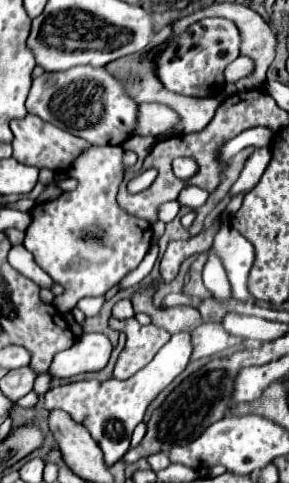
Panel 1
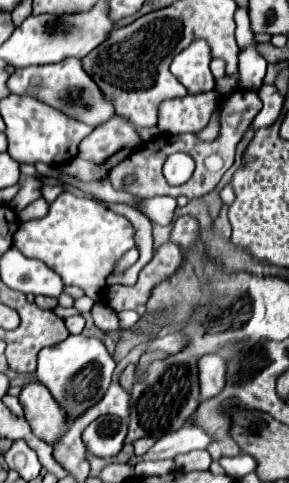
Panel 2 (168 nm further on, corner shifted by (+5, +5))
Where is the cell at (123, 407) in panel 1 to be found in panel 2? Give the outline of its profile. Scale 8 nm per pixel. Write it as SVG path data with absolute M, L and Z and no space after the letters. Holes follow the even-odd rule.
M100 416L88 424L82 434L86 450L100 458L112 458L122 450L126 438L126 422L118 416Z

